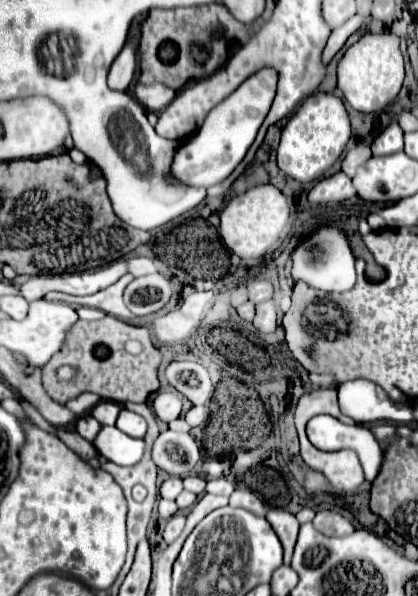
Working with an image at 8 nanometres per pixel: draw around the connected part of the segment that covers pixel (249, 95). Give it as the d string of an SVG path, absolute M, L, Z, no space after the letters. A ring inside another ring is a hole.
M271 68L259 70L251 78L247 78L229 98L217 104L205 118L199 132L195 132L175 154L171 174L187 186L215 186L223 182L235 166L245 158L249 146L255 140L259 126L263 124L277 86L277 74Z

